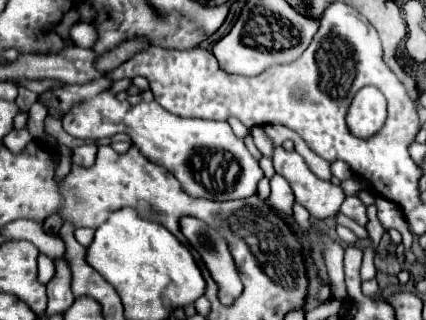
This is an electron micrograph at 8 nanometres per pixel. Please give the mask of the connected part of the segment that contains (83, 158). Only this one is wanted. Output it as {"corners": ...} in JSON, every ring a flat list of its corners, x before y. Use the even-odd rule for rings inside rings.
{"corners":[[84,144,72,149,72,164,90,167,96,158,97,147,95,144]]}

